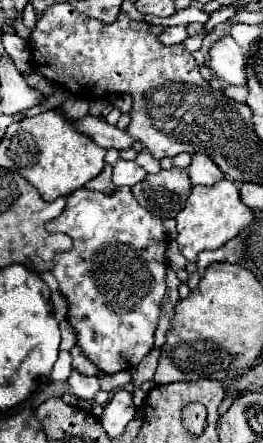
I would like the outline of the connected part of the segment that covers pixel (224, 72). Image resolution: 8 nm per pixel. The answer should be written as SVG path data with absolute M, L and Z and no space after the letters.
M224 36L216 40L208 52L208 66L216 76L230 84L246 84L246 64L240 52L240 46L232 36Z

